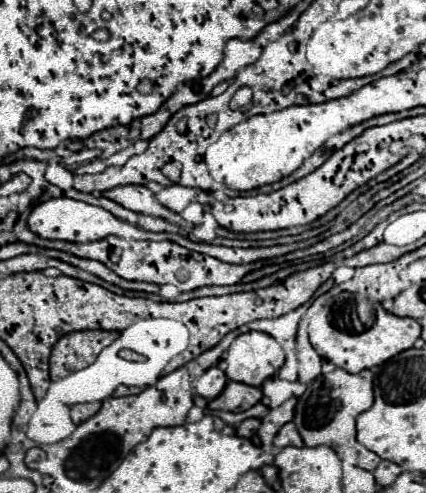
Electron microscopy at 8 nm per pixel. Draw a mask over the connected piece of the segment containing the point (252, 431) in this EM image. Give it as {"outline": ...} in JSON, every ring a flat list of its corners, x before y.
{"outline":[[246,419,246,421,242,421,240,425,238,425,238,429,236,429,236,433,240,435,240,437,246,437,246,435,256,435,256,429,260,427,260,419]]}

